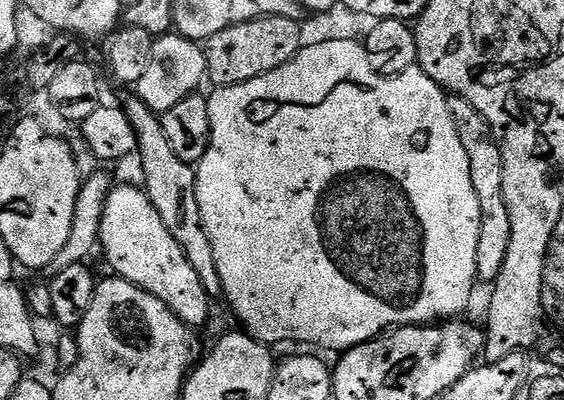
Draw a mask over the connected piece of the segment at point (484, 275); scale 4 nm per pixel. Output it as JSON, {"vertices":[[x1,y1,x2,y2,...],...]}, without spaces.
{"vertices":[[453,95,449,97,449,110,451,119,455,119,455,131,459,135,459,140,463,142,463,147,467,150,467,160,471,166,471,184,475,187,475,196,479,198,479,247,475,247,475,271,477,281,492,283,497,280,499,271,503,267,503,259,507,259,507,247,511,243,511,219,507,215,507,203,503,199,503,155,501,154,501,144,495,139,487,119,467,103,467,99]]}

